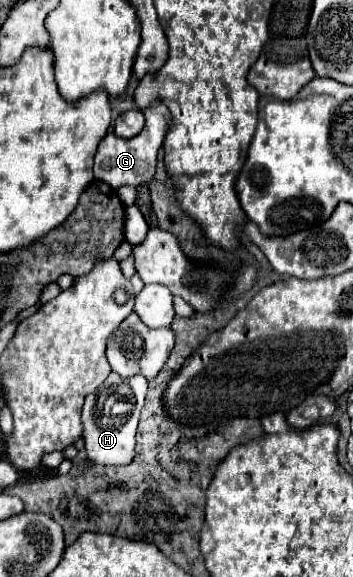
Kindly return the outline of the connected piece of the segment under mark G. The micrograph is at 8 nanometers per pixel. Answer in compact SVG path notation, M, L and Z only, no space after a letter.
M155 102L155 106L145 108L145 128L141 130L141 134L137 134L131 140L121 140L115 134L107 134L95 154L95 178L113 186L113 188L121 188L121 186L139 186L139 184L147 184L153 180L155 176L155 166L157 166L157 152L163 144L163 138L167 134L169 128L169 110L161 104Z

